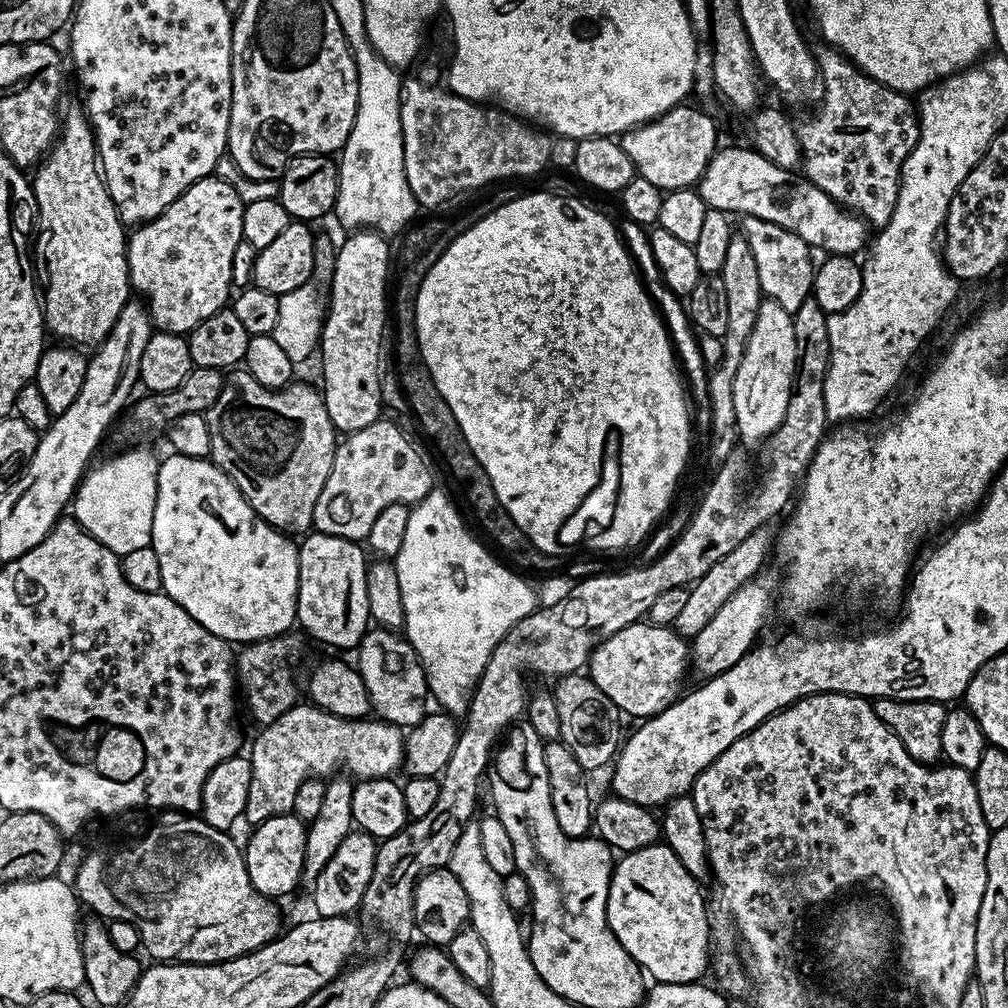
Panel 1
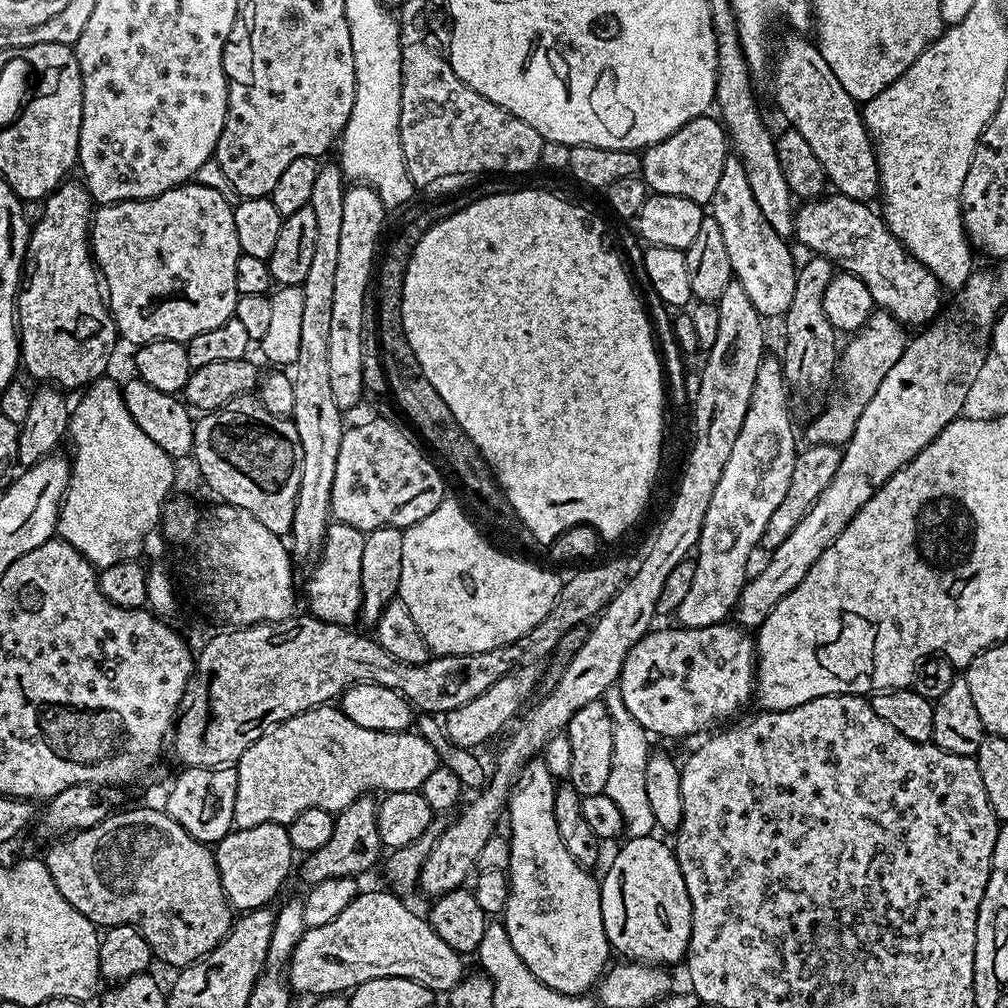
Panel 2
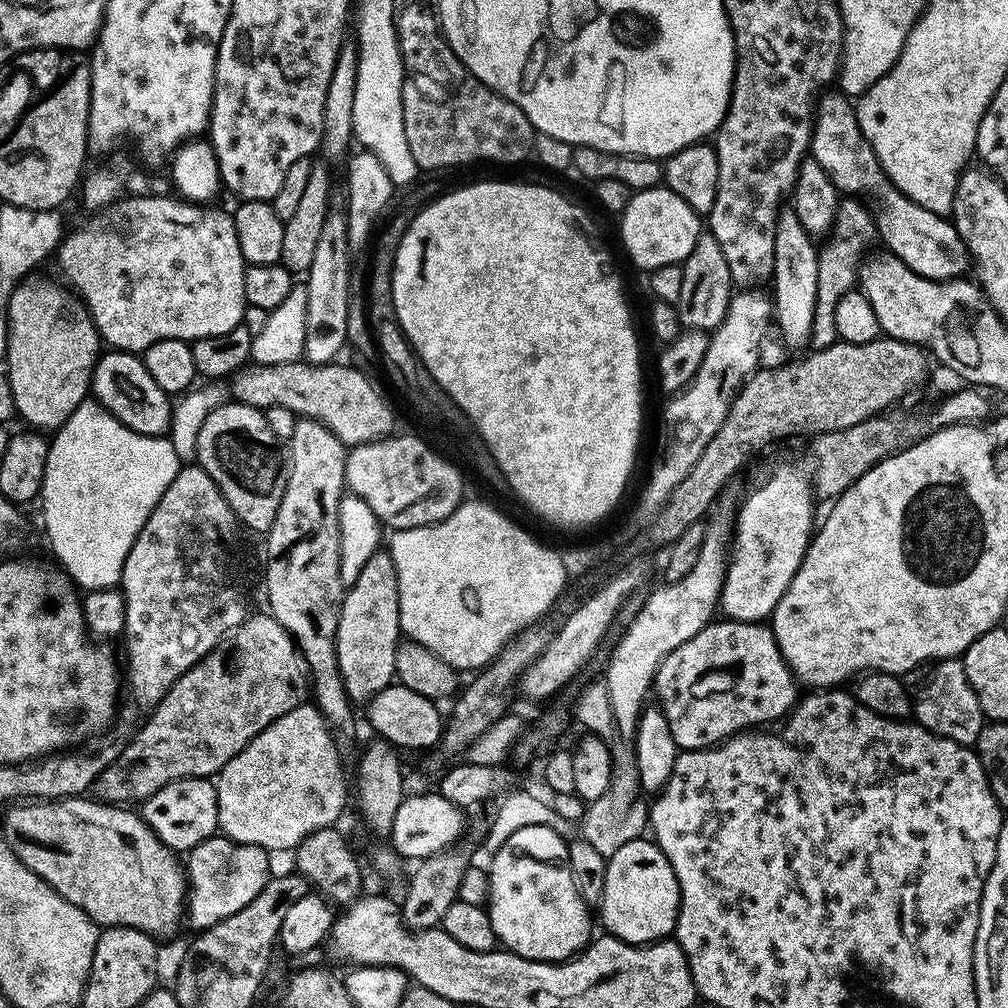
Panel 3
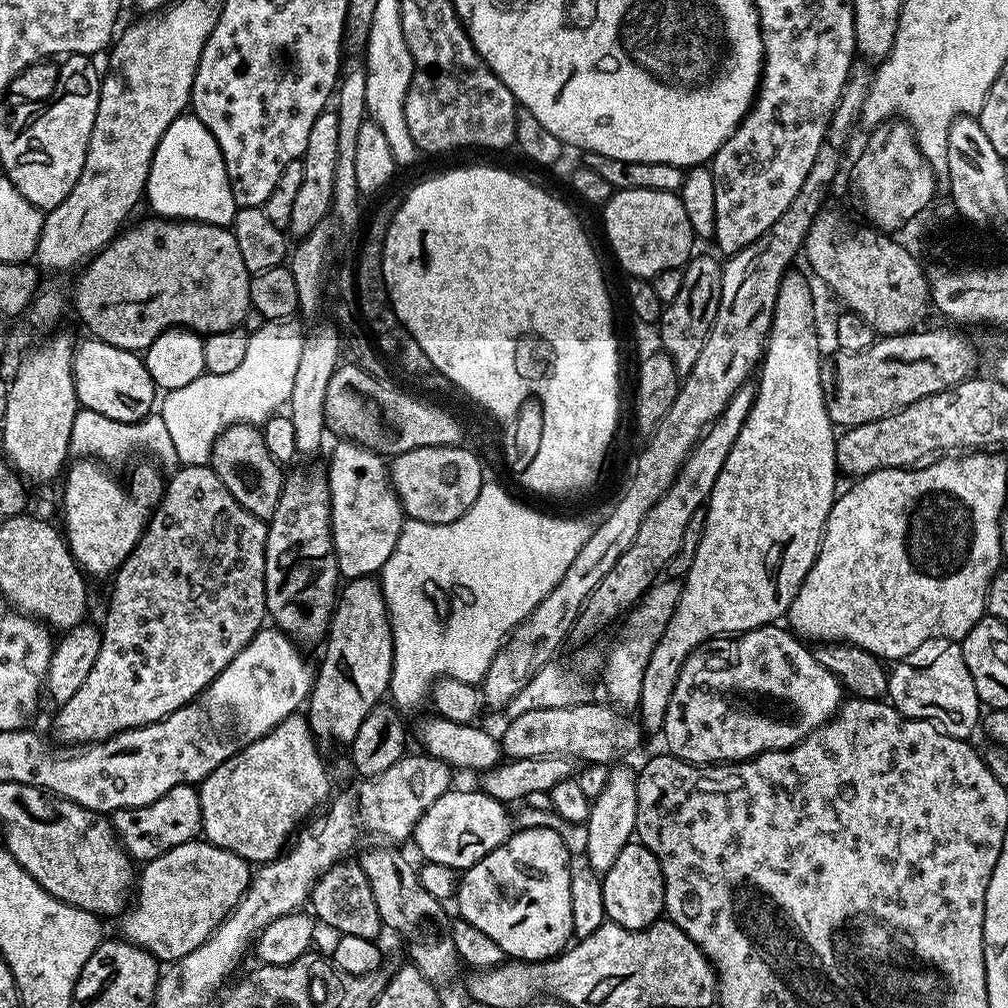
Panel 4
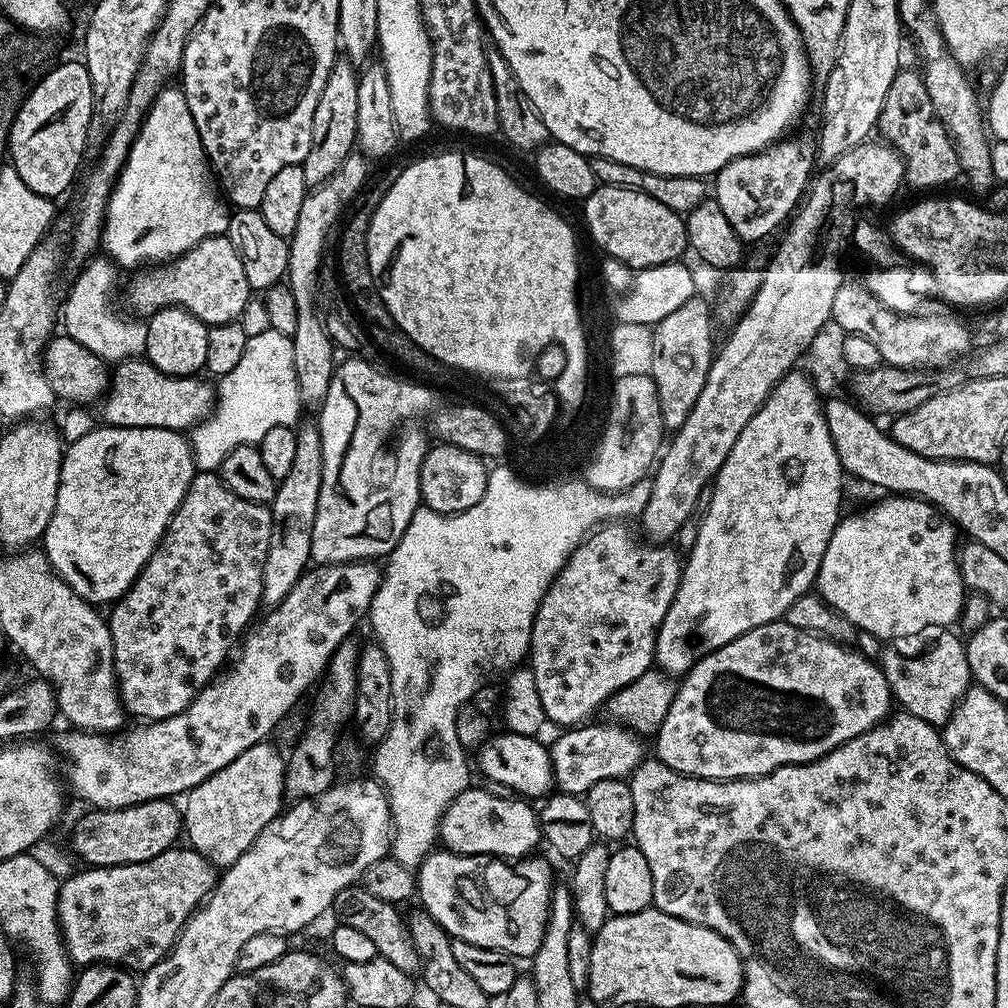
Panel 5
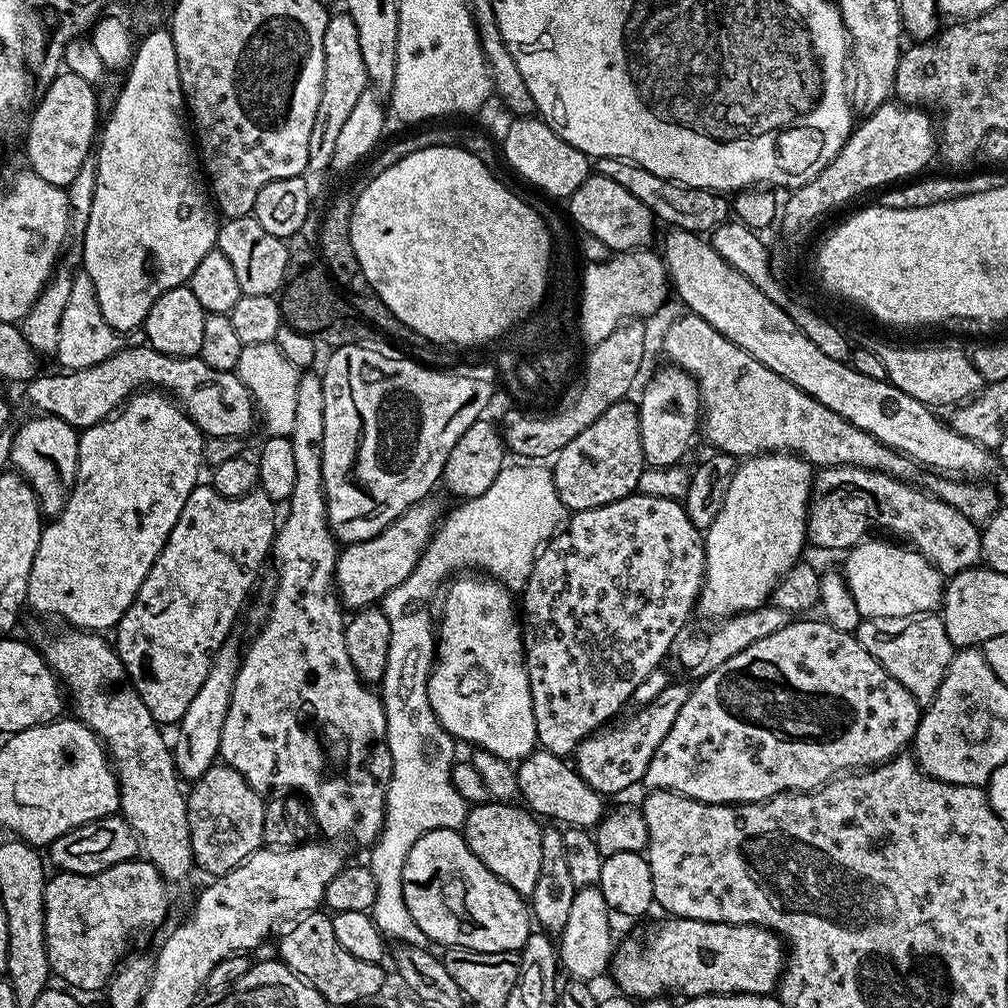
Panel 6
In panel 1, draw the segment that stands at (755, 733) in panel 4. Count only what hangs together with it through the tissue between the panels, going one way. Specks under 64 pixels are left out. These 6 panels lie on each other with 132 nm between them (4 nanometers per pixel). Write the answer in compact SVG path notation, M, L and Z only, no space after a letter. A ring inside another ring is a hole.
M637 622L600 641L592 651L586 672L625 717L657 716L681 695L680 683L690 672L690 644L671 627Z

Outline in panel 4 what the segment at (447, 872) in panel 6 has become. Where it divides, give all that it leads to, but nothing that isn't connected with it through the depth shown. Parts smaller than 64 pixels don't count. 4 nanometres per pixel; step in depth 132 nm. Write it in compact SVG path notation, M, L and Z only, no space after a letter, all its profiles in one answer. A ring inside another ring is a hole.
M521 827L513 831L502 846L474 866L463 869L456 886L454 904L460 907L459 919L470 922L482 934L502 946L505 957L516 962L550 960L569 947L573 939L573 916L570 914L570 853L554 829Z

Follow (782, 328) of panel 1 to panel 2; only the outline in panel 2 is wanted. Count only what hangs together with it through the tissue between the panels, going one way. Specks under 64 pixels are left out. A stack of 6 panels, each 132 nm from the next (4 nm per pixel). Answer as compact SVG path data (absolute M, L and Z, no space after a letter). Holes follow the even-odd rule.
M765 358L758 366L758 378L754 378L754 392L750 394L750 410L746 410L746 422L742 422L742 430L738 430L734 450L730 450L730 459L722 470L722 478L718 478L714 498L710 498L710 510L706 510L706 518L702 522L700 541L694 549L694 586L690 586L690 594L686 594L682 606L678 606L674 613L675 619L680 619L677 621L683 627L701 628L711 624L723 624L733 615L740 591L750 576L748 559L751 558L752 551L758 548L770 517L782 503L786 489L790 486L790 478L794 474L798 432L792 429L792 420L794 421L794 416L790 411L790 393L788 381L784 379L784 365L779 359Z

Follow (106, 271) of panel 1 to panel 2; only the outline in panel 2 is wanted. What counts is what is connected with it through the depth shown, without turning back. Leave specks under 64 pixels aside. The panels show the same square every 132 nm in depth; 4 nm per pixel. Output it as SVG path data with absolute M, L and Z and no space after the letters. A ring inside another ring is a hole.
M65 182L52 191L43 201L42 207L44 209L40 212L40 221L37 224L35 221L28 238L28 251L24 253L22 287L16 293L16 323L20 334L20 362L23 371L28 371L34 379L40 380L36 382L43 382L45 385L55 386L61 390L69 390L68 388L80 390L87 385L93 384L94 381L99 380L101 376L109 371L108 363L112 360L112 351L116 348L116 340L118 341L116 324L112 321L112 313L109 312L105 297L102 295L102 277L96 267L96 261L92 258L92 249L90 247L94 201L88 195L88 189L84 187L83 183L71 184L71 182Z

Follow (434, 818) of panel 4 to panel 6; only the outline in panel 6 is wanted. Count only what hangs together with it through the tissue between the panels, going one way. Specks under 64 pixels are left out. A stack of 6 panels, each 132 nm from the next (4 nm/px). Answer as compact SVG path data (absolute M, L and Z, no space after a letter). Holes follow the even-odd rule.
M487 802L469 807L464 820L462 835L470 850L499 880L505 880L517 894L531 897L534 884L538 882L538 866L542 862L542 824L531 811L515 808L512 802Z

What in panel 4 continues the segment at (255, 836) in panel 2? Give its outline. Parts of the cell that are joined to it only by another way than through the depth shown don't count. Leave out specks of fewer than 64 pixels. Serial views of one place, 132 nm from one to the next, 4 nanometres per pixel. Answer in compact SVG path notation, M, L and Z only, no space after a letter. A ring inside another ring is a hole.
M203 838L182 842L182 846L166 850L166 854L147 861L141 868L144 869L141 872L139 869L138 879L134 884L134 899L118 920L119 935L131 944L144 948L161 962L181 960L183 956L190 954L190 950L198 950L198 946L205 944L214 929L240 903L254 875L253 865L249 861L230 850L214 846Z

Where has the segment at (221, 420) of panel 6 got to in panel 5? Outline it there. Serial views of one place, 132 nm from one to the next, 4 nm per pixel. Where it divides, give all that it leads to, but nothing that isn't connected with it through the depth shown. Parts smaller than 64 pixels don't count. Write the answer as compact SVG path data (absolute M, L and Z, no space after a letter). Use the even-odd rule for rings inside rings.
M147 358L121 360L111 369L110 383L103 393L100 416L114 428L165 428L184 432L201 424L216 406L216 389L207 379L162 374Z

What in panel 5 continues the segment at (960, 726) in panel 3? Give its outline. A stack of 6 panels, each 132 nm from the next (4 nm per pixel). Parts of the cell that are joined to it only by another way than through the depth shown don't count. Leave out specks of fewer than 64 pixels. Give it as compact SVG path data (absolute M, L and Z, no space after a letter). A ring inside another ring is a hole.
M930 626L926 630L918 630L918 634L906 634L902 638L894 638L883 645L878 655L878 663L884 669L884 677L890 686L895 703L903 711L922 718L922 722L943 726L956 708L956 704L964 697L966 690L973 683L972 671L966 658L966 644L963 639L952 633L951 627L939 628Z

